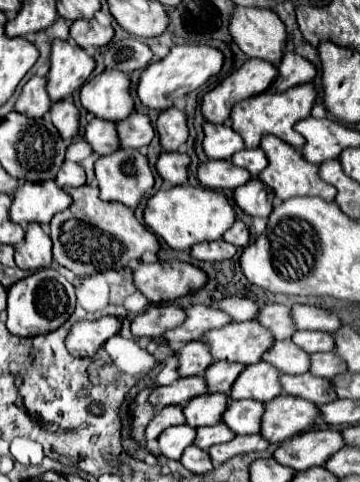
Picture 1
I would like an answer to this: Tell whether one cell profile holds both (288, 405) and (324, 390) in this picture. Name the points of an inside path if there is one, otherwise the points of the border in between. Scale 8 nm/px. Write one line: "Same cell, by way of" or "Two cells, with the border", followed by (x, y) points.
Two cells, with the border (283, 393), (287, 395), (302, 397), (303, 399), (307, 399), (307, 401), (312, 401), (313, 403), (315, 403), (315, 405), (318, 405), (319, 407)

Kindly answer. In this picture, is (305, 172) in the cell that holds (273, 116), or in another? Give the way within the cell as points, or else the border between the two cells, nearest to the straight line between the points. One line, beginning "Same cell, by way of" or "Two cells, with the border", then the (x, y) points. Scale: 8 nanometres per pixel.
Two cells, with the border (260, 147), (261, 139), (269, 134), (277, 136), (297, 151), (302, 152)

